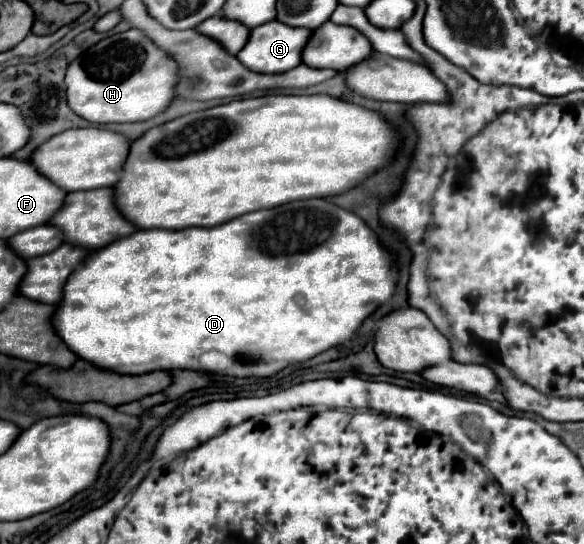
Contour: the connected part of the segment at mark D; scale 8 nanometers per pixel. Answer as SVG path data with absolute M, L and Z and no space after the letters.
M311 198L301 202L289 202L271 210L249 212L213 228L137 230L129 234L129 238L119 238L109 246L97 248L89 254L89 258L85 258L85 266L81 266L81 270L75 270L75 274L69 276L69 282L65 282L65 298L57 304L57 318L53 318L53 326L57 326L57 334L61 334L61 340L79 358L99 366L101 370L117 374L147 374L155 370L175 368L201 370L199 356L203 352L217 350L231 360L231 366L225 370L225 374L229 376L271 376L289 364L305 362L349 340L363 324L363 320L395 294L395 284L397 276L393 256L379 244L373 230L369 230L369 226L357 214L343 210L327 200Z

